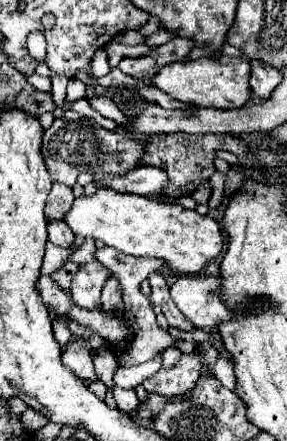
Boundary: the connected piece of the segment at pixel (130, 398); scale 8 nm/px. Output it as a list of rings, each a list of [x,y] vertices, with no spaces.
[[[114,388],[113,393],[118,408],[127,414],[139,404],[134,389],[124,390],[121,388]]]

